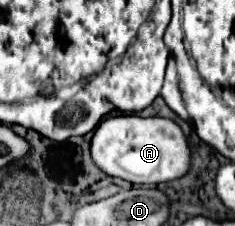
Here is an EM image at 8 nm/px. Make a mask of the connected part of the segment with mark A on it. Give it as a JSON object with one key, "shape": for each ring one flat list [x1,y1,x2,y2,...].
{"shape":[[116,115,116,117,106,117,94,131,92,143,90,143,90,153,94,163,110,177,120,177,126,179,130,183,138,183,138,185,156,185,156,183,164,183,164,181,172,181,182,177,188,167,190,167,190,149,186,143,186,137,182,133,182,129,170,121,170,119,162,119,162,117,138,117,138,115]]}

